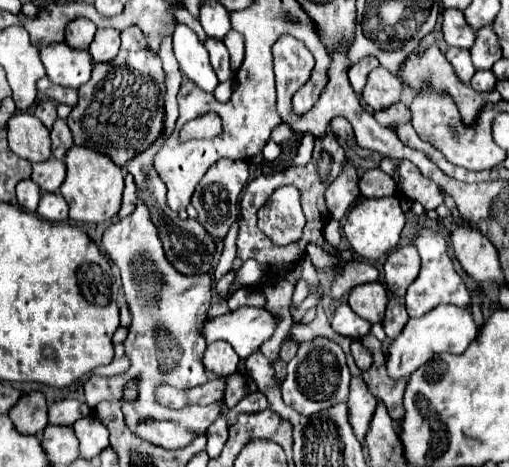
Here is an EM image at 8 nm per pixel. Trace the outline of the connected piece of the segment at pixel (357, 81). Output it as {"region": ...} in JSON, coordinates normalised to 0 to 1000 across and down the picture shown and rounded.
{"region":[[[725,118],[725,122],[709,126],[709,131],[701,131],[701,135],[686,148],[686,173],[690,173],[694,191],[701,195],[701,203],[709,203],[709,191],[717,186],[717,169],[721,169],[721,161],[725,161],[741,139],[745,139],[741,126],[733,126],[733,122]]]}

